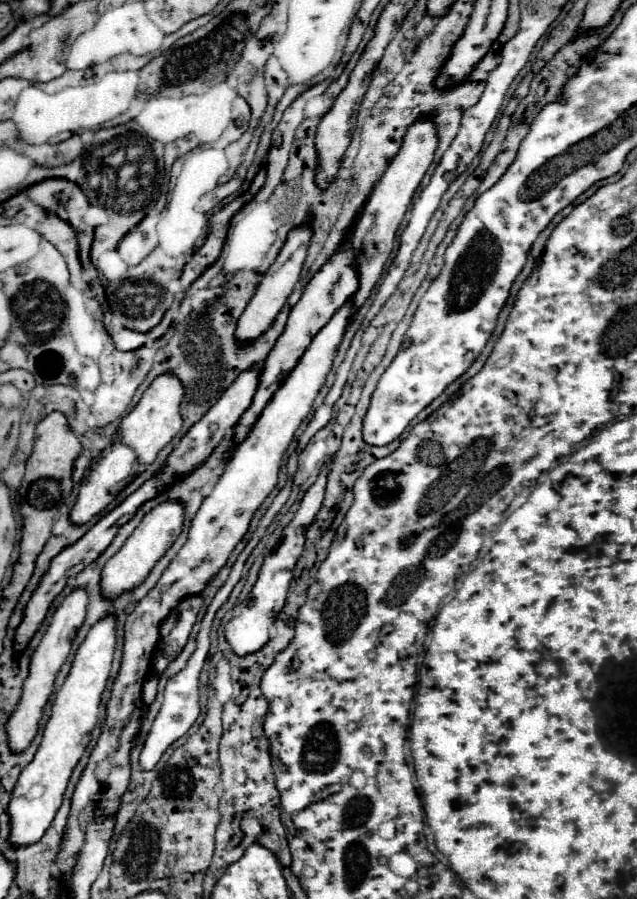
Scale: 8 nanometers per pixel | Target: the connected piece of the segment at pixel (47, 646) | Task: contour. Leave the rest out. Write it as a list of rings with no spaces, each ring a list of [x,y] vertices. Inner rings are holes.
[[[75,589],[71,591],[63,603],[55,609],[53,613],[53,619],[51,619],[51,625],[47,627],[47,631],[43,633],[43,639],[39,643],[39,647],[35,649],[33,657],[31,657],[31,665],[29,665],[29,677],[23,685],[23,697],[15,709],[15,713],[11,715],[9,723],[7,723],[7,733],[9,733],[9,745],[11,749],[15,749],[15,753],[23,751],[31,741],[33,737],[37,735],[37,729],[39,729],[39,721],[43,717],[43,707],[47,705],[49,701],[49,695],[53,693],[53,683],[55,683],[55,677],[61,669],[61,665],[65,663],[69,651],[71,651],[71,641],[77,633],[77,629],[83,625],[85,621],[85,611],[87,611],[87,603],[89,603],[89,595],[87,595],[87,589]]]

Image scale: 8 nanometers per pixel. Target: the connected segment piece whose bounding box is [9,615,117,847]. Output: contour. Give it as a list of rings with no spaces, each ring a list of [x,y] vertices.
[[[105,615],[91,627],[91,631],[87,633],[85,641],[79,645],[73,657],[73,665],[65,683],[55,695],[55,703],[51,707],[53,713],[43,729],[41,745],[31,765],[27,765],[19,775],[17,787],[13,791],[13,799],[9,803],[9,815],[11,815],[9,841],[15,847],[23,847],[23,845],[31,845],[31,841],[39,841],[39,837],[43,837],[43,833],[49,829],[63,801],[63,793],[67,789],[69,777],[75,765],[79,763],[81,755],[85,753],[91,741],[91,731],[97,725],[101,693],[111,673],[111,661],[117,643],[115,633],[117,633],[115,615]]]

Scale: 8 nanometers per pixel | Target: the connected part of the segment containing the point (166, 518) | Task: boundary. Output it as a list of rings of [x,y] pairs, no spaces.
[[[169,499],[159,505],[155,505],[139,523],[139,527],[129,535],[125,545],[107,561],[103,569],[103,595],[113,599],[121,595],[123,591],[129,591],[137,585],[141,585],[147,577],[147,573],[153,569],[153,565],[165,555],[165,551],[175,543],[185,523],[185,505],[179,499]]]

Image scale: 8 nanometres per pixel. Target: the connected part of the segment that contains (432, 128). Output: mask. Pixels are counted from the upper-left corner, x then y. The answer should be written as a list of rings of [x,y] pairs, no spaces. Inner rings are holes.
[[[419,115],[415,119],[415,123],[407,129],[399,153],[391,159],[387,171],[381,175],[379,183],[375,185],[375,189],[371,191],[371,195],[365,203],[365,207],[353,227],[353,233],[351,233],[351,245],[357,251],[357,269],[359,269],[359,281],[361,281],[357,293],[353,295],[355,307],[361,307],[365,303],[373,285],[377,283],[377,279],[383,271],[383,265],[385,265],[387,257],[391,255],[397,227],[403,221],[405,211],[407,211],[407,207],[413,199],[413,193],[417,191],[425,171],[433,163],[433,153],[437,149],[437,143],[439,143],[439,137],[437,137],[437,125],[435,125],[433,117]]]

